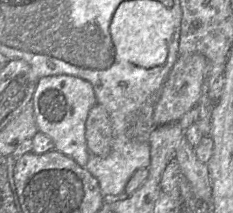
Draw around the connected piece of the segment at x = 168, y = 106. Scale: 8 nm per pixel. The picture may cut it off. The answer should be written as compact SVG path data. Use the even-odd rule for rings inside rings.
M201 54L178 56L159 92L159 99L154 107L153 121L156 127L178 122L184 114L197 106L207 62Z

